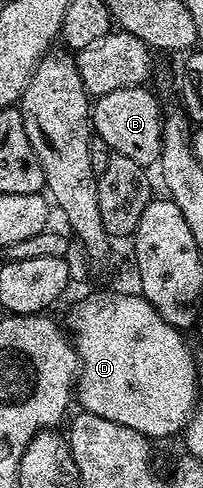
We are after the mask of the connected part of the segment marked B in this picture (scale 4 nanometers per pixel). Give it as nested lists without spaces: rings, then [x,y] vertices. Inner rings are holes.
[[[146,85],[130,86],[129,88],[117,88],[108,94],[98,95],[94,99],[91,108],[91,128],[94,137],[105,140],[105,144],[112,152],[121,156],[129,156],[129,160],[133,160],[138,166],[147,168],[158,163],[159,149],[161,148],[163,136],[163,115],[159,110],[159,102],[153,95],[147,91]]]

